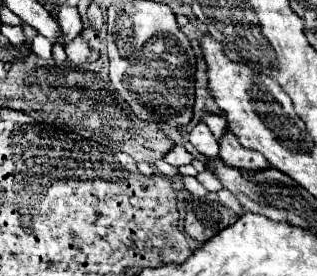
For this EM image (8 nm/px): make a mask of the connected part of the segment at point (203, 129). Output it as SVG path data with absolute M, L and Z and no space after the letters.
M197 124L191 134L189 134L189 142L195 146L197 152L201 152L205 158L215 160L219 158L219 144L215 140L215 136L211 134L211 130L207 128L207 124Z

